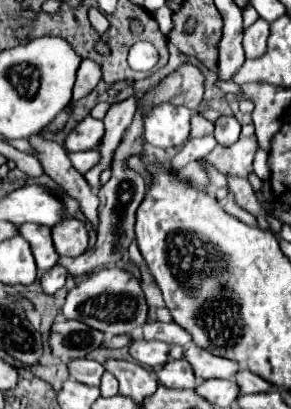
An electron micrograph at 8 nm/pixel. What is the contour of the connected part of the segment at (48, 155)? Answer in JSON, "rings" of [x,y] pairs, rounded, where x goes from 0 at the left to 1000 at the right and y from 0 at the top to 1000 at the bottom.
{"rings":[[[117,330],[96,345],[103,345],[103,355],[117,364],[117,384],[137,394],[151,423],[165,433],[179,433],[241,482],[254,482],[275,496],[296,535],[316,540],[323,555],[337,555],[337,482],[330,482],[330,472],[316,472],[289,428],[275,428],[247,408],[220,359],[144,330]]]}

